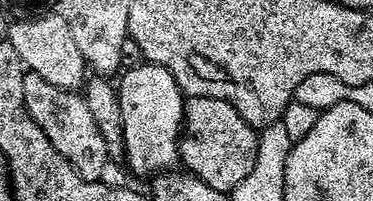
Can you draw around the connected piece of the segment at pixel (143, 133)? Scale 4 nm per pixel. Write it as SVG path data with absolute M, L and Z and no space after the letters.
M143 63L126 69L117 78L116 88L120 99L120 119L124 119L124 161L129 172L149 178L151 175L173 170L180 161L178 142L184 108L184 94L174 76L164 67Z

